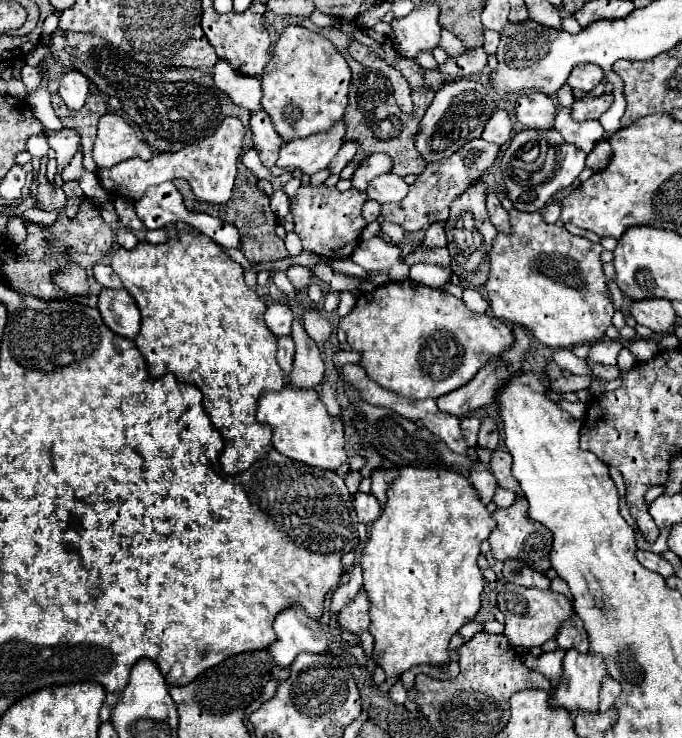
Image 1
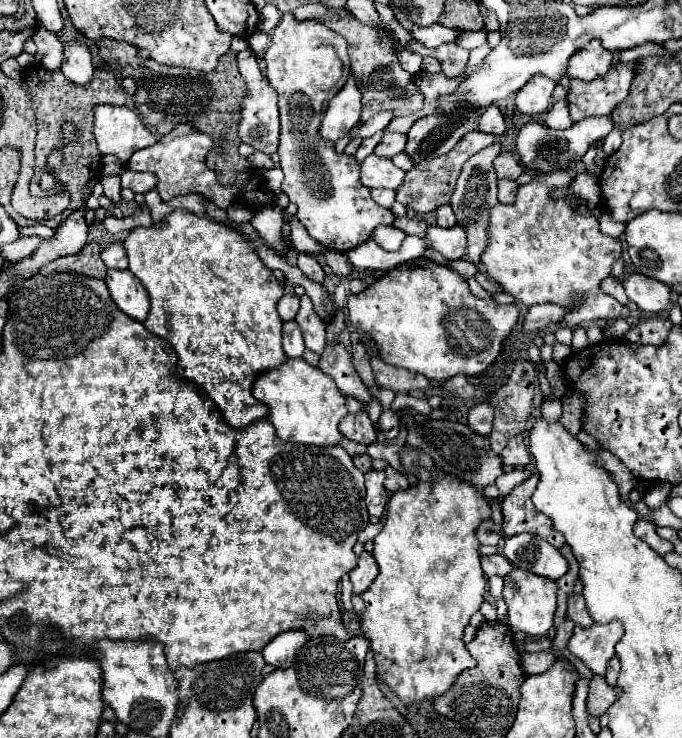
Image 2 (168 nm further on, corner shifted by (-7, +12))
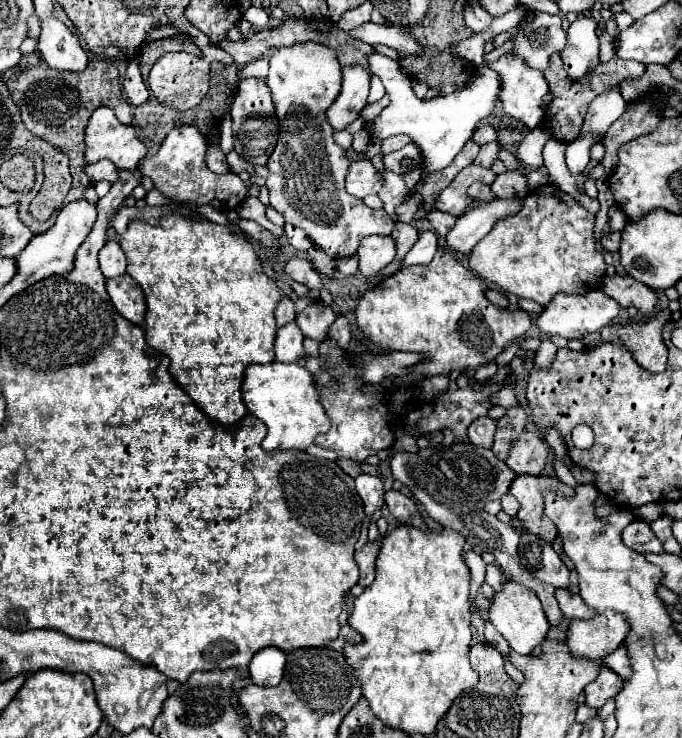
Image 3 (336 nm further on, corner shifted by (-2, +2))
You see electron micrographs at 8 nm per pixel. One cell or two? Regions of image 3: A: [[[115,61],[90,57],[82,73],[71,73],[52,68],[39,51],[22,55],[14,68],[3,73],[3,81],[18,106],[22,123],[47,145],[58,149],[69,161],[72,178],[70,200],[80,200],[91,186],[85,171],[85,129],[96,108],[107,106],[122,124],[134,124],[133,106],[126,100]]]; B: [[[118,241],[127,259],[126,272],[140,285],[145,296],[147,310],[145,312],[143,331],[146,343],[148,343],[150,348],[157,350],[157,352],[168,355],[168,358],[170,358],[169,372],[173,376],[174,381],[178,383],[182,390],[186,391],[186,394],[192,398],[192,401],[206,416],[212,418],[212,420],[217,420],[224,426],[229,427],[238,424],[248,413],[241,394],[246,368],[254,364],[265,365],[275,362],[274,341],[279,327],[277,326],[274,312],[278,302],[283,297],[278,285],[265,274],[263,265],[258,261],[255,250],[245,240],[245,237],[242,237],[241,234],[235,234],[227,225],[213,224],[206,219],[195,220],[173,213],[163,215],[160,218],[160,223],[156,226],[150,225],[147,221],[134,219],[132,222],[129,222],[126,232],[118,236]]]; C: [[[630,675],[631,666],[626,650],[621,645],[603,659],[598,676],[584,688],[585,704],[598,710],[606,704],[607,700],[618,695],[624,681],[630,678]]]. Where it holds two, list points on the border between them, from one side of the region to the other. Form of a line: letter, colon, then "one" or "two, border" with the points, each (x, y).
A: one
B: one
C: two, border (601, 664), (611, 669), (623, 681)

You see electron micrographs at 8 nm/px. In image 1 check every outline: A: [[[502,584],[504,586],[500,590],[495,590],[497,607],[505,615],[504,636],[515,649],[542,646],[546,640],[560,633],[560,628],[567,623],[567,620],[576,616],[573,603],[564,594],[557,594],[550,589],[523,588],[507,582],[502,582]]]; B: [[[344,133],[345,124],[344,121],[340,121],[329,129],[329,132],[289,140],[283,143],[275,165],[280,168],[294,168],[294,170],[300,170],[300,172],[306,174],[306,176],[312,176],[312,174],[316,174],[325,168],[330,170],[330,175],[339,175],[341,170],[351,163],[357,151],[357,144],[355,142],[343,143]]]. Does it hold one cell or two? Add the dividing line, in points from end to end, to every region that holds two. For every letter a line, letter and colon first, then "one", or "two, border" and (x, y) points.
A: one
B: two, border (343, 143), (335, 155), (328, 167)

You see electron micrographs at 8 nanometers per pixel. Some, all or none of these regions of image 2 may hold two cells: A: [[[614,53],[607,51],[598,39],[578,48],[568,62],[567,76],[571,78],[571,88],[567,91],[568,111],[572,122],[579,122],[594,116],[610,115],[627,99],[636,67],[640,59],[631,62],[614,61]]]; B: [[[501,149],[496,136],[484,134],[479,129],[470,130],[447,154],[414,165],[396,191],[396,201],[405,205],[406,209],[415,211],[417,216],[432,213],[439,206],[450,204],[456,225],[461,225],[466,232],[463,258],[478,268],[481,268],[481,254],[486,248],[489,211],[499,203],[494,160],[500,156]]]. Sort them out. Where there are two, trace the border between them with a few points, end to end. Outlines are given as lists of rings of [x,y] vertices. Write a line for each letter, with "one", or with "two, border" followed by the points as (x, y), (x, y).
A: two, border (614, 61), (605, 75), (595, 77), (589, 81), (577, 78), (571, 79)
B: two, border (497, 140), (471, 155), (462, 165), (455, 180), (450, 203)

